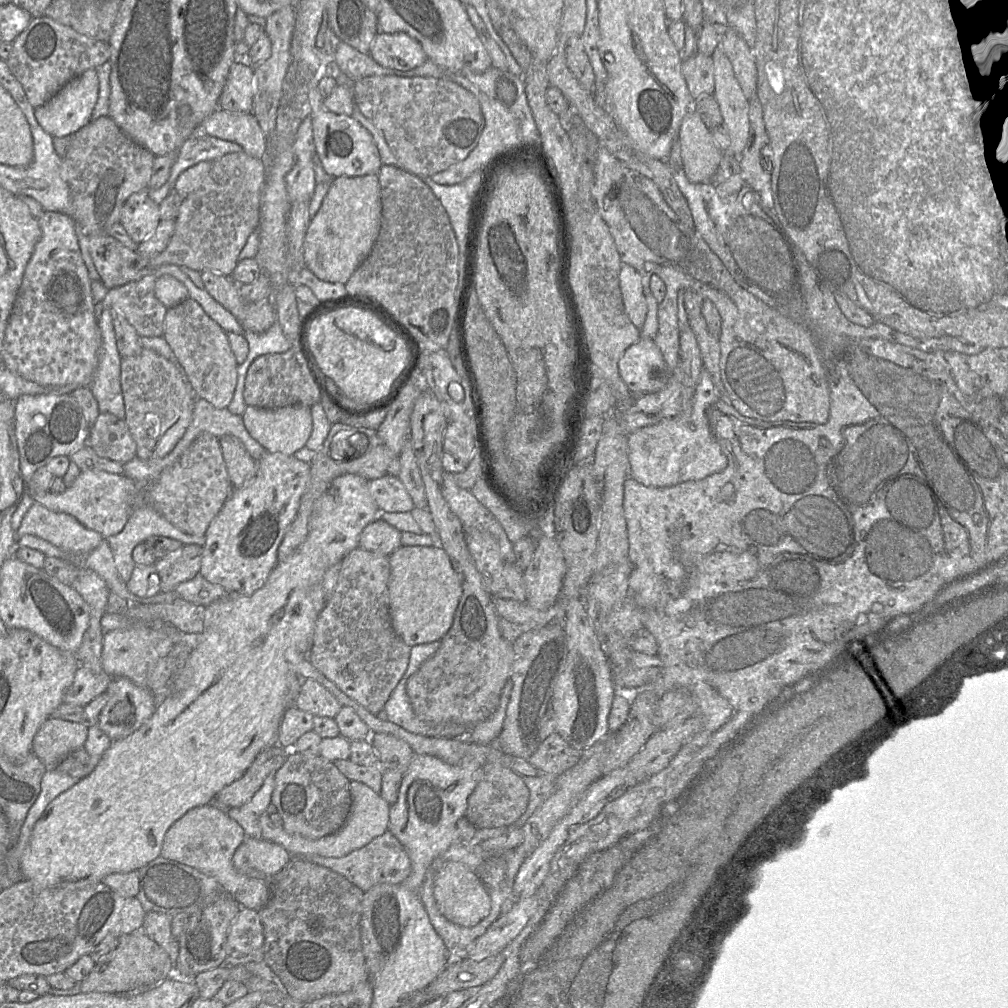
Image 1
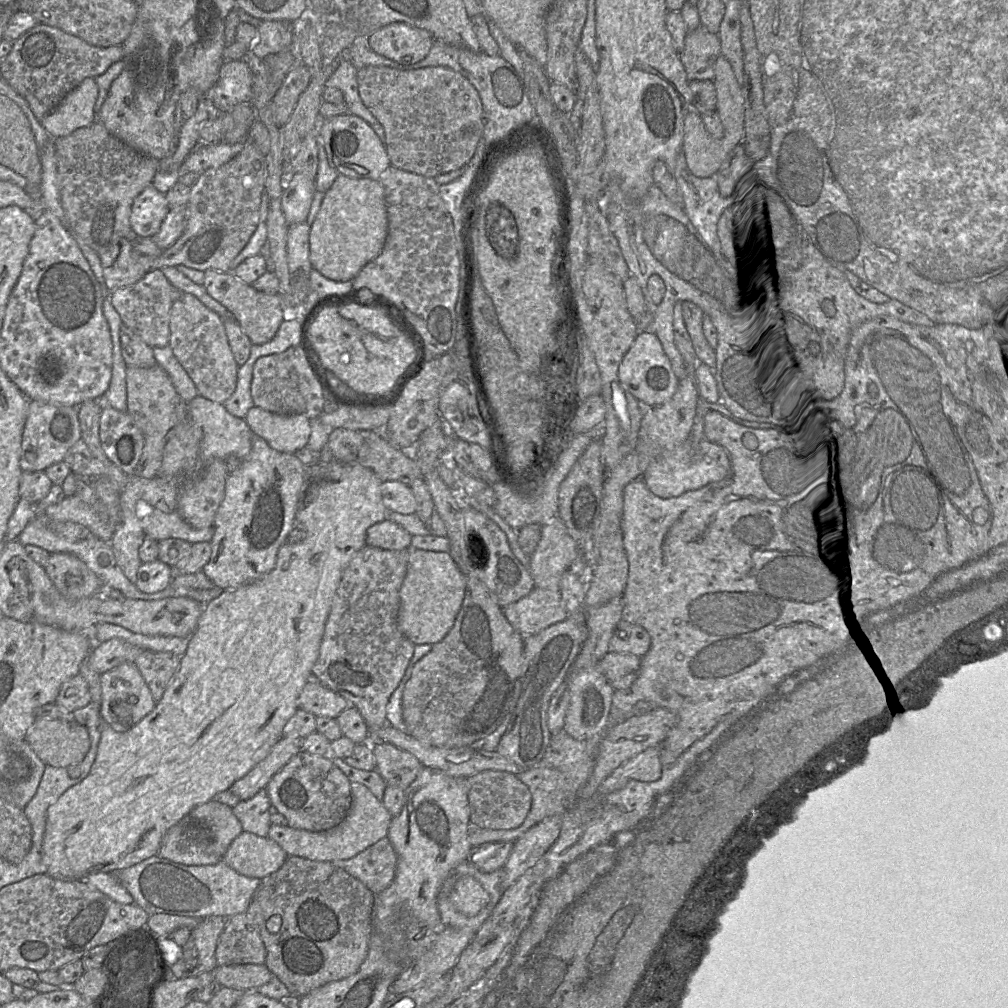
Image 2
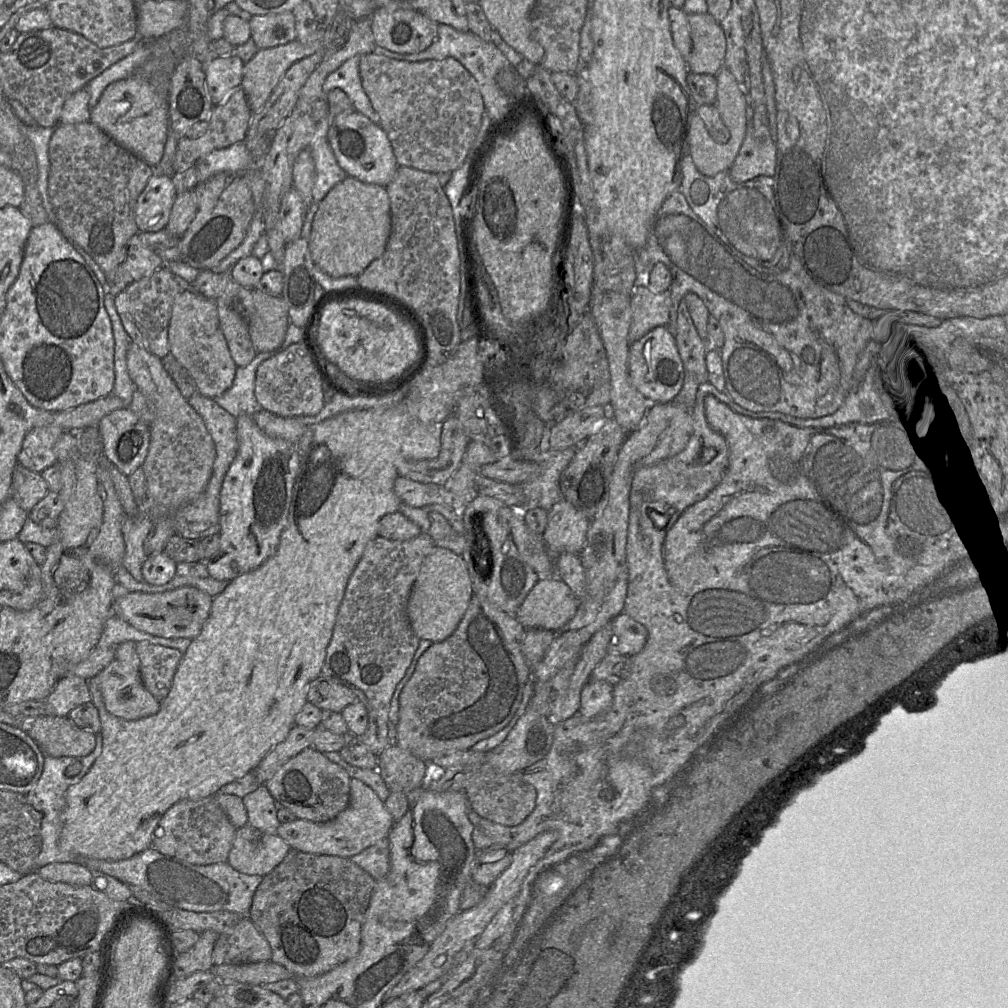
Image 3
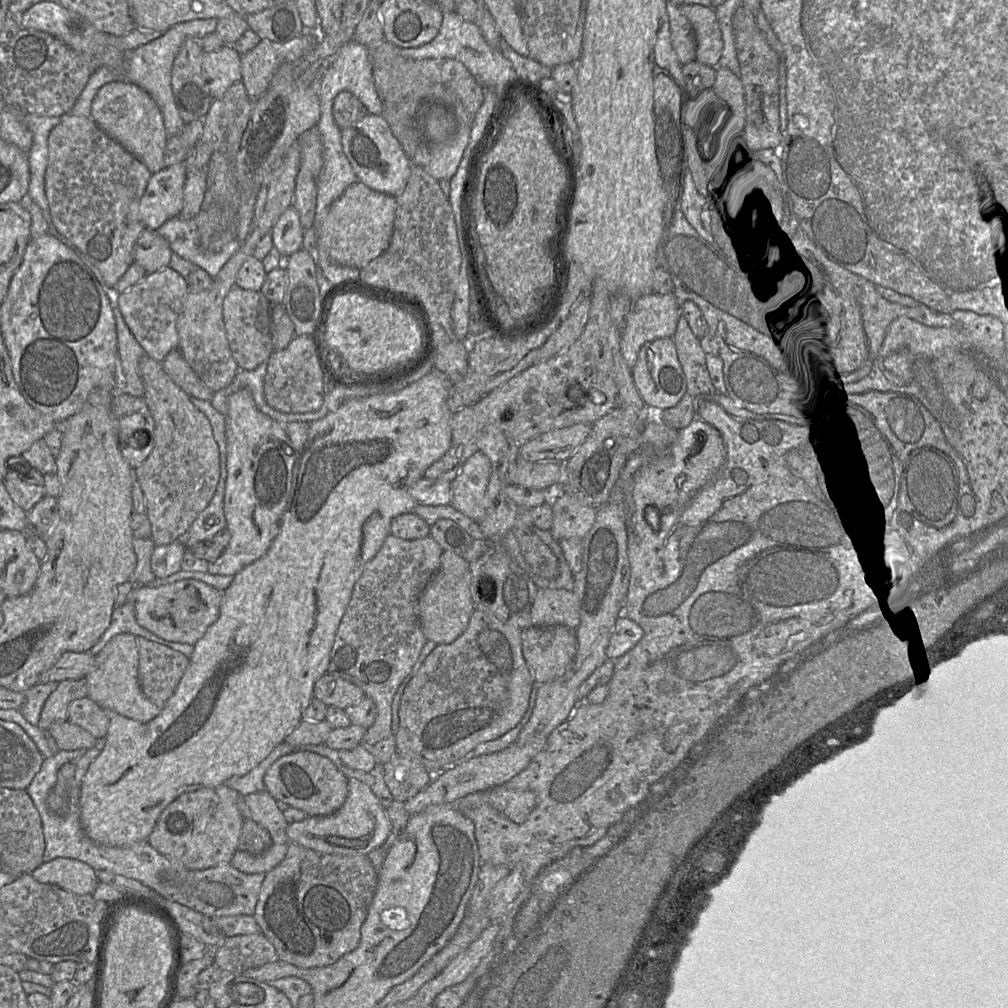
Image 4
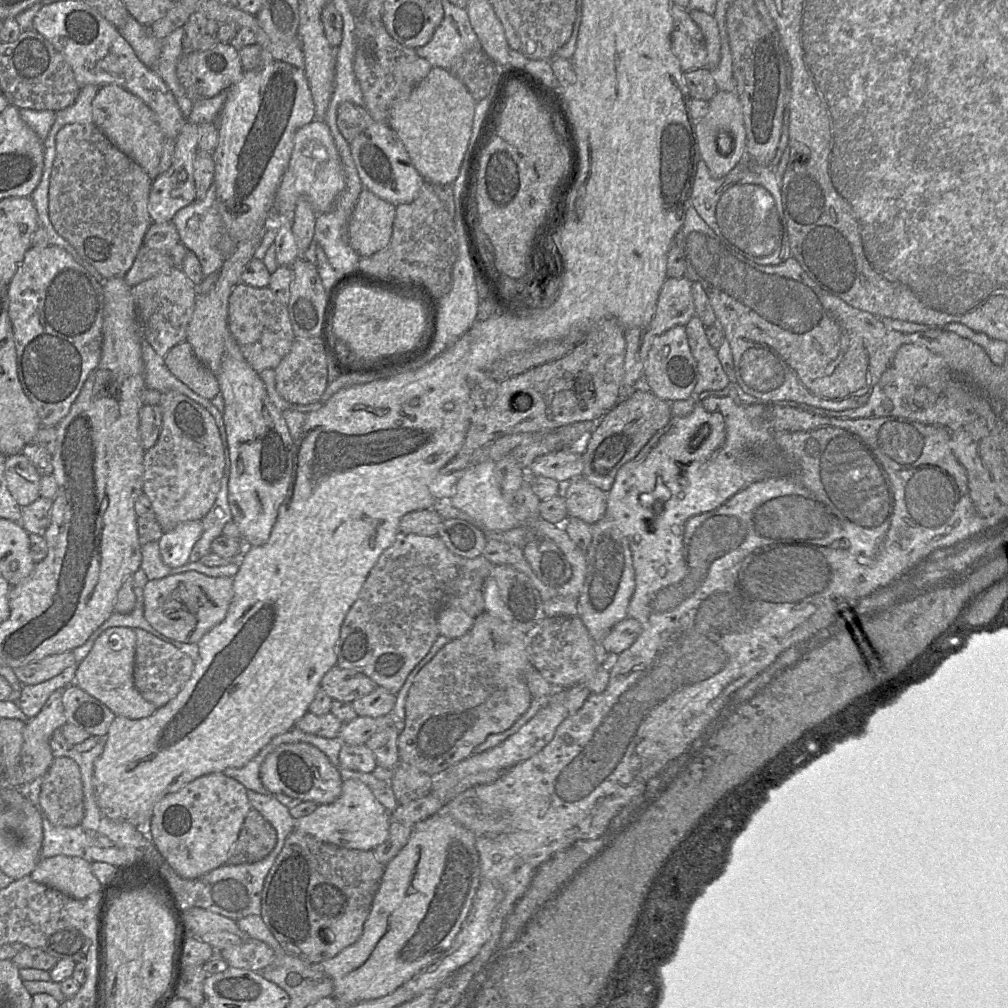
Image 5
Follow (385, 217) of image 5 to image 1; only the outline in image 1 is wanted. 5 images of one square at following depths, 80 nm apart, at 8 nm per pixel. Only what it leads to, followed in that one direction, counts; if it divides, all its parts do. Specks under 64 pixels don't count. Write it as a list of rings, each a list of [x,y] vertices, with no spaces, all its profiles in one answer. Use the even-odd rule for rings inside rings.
[[[378,174],[335,177],[322,204],[311,218],[304,239],[304,265],[319,279],[345,284],[359,265],[369,256],[379,235],[382,221],[382,204]]]

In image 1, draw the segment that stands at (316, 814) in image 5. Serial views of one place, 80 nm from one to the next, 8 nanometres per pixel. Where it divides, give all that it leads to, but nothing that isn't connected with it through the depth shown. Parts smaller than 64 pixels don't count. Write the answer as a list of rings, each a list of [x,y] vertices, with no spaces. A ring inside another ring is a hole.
[[[350,781],[352,804],[344,825],[335,833],[319,839],[309,839],[297,834],[288,833],[282,826],[276,826],[264,813],[259,818],[262,838],[283,846],[293,857],[344,857],[370,843],[374,838],[389,830],[390,806],[379,794],[367,785]]]

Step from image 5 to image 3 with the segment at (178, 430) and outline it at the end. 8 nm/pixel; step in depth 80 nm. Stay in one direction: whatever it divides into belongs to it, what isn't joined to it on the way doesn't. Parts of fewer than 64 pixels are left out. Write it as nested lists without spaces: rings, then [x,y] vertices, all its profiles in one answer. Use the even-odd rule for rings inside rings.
[[[131,342],[126,360],[128,374],[135,389],[144,395],[153,412],[148,454],[141,466],[146,481],[146,499],[153,520],[153,527],[143,547],[149,557],[163,552],[169,539],[175,535],[174,513],[205,490],[212,474],[216,452],[203,419],[183,397],[164,369],[162,360],[135,342]]]

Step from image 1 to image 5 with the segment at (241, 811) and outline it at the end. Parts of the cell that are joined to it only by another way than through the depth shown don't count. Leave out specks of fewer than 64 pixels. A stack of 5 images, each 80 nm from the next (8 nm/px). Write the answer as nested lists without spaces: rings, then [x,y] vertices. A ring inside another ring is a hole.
[[[247,790],[247,797],[251,808],[257,810],[276,829],[277,844],[272,854],[279,854],[286,838],[293,832],[296,820],[291,816],[289,808],[281,804],[271,793],[260,794]]]

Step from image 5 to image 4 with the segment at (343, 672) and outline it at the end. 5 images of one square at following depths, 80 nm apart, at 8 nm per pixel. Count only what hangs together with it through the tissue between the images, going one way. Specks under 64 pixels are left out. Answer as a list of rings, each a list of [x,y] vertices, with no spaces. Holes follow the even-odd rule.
[[[325,673],[313,686],[313,698],[322,701],[327,706],[346,709],[361,701],[364,693],[360,687],[341,677]]]

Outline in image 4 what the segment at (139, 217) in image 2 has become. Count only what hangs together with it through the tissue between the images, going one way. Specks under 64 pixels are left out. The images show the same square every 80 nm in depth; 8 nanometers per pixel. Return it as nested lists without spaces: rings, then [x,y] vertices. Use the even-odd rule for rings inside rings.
[[[185,161],[151,174],[139,206],[139,217],[145,229],[157,230],[180,214],[186,178]]]

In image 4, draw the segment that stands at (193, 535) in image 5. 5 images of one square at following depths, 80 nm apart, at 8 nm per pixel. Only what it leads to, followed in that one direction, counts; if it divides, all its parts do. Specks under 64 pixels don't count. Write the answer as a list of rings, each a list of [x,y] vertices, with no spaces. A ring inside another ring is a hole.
[[[183,538],[156,546],[151,555],[151,570],[157,579],[166,578],[181,569],[181,562],[186,551]]]

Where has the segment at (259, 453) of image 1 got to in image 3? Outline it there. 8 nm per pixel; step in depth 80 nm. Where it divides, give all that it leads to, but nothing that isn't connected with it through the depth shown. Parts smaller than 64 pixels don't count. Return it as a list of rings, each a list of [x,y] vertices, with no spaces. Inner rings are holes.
[[[193,394],[188,404],[201,416],[215,446],[215,460],[229,468],[238,452],[236,418],[222,409],[213,399]]]

